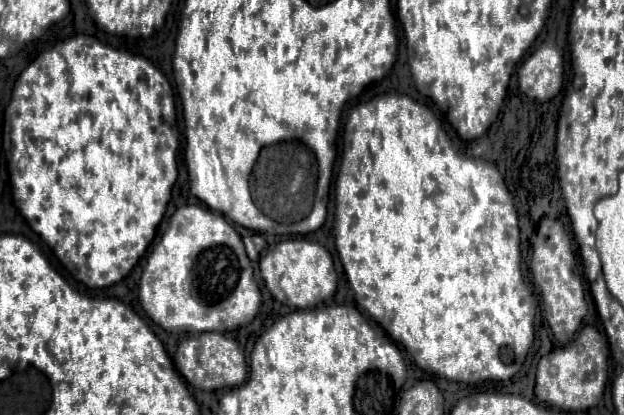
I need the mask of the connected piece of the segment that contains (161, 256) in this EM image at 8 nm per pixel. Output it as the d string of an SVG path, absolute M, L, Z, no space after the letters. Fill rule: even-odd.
M187 204L171 216L161 242L149 252L139 284L139 302L147 316L167 332L229 332L249 324L259 312L261 292L255 276L253 282L251 276L251 262L235 228L221 214L197 204Z

